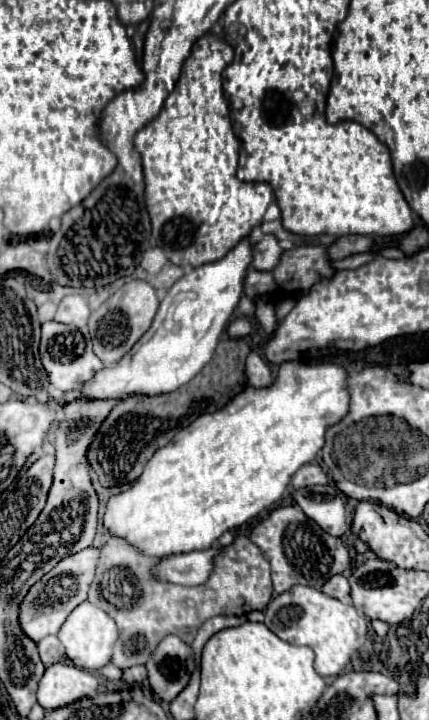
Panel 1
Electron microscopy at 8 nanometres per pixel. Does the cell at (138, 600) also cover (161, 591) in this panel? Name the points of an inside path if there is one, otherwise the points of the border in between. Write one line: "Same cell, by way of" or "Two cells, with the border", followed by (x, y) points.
Same cell, by way of (151, 602)

